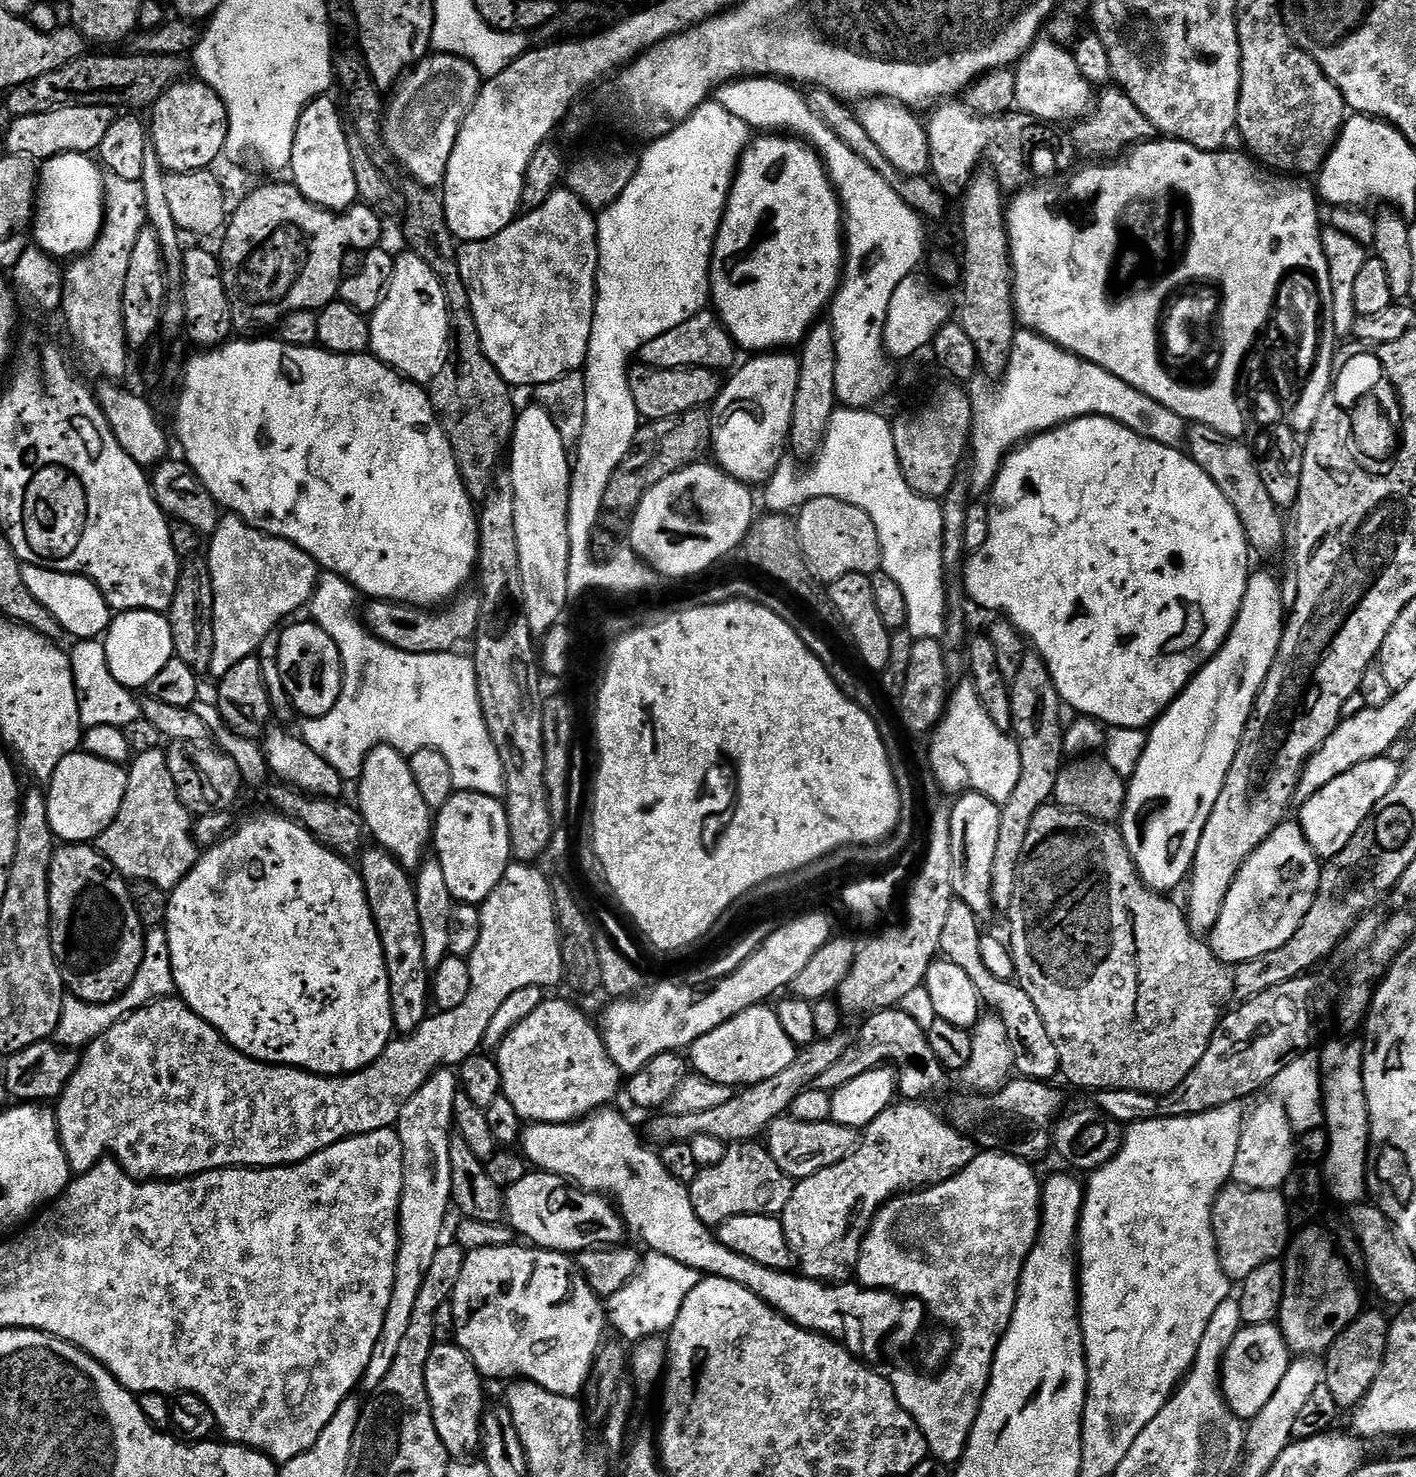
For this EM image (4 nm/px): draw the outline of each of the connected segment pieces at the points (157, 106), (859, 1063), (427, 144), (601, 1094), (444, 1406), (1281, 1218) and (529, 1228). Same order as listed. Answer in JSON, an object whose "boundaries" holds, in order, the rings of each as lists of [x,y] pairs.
{"boundaries":[[[[177,82],[167,88],[150,108],[150,143],[158,150],[158,162],[162,162],[165,173],[203,172],[225,155],[227,106],[210,86],[201,82],[184,83]]],[[[881,1010],[871,1013],[867,1017],[868,1020],[856,1032],[856,1040],[849,1043],[848,1049],[842,1058],[838,1058],[838,1062],[834,1062],[834,1066],[830,1066],[830,1070],[825,1070],[818,1078],[814,1078],[812,1087],[822,1090],[823,1092],[837,1092],[842,1086],[846,1086],[848,1080],[853,1080],[858,1074],[869,1072],[871,1068],[883,1065],[887,1062],[898,1073],[898,1092],[904,1100],[914,1100],[917,1102],[928,1098],[928,1095],[943,1082],[946,1077],[945,1069],[940,1067],[938,1058],[934,1058],[934,1050],[930,1050],[928,1038],[925,1029],[920,1028],[920,1024],[908,1012],[900,1012],[904,1010]]],[[[429,54],[411,69],[410,74],[405,75],[404,79],[400,81],[398,87],[391,93],[391,98],[386,104],[386,115],[384,117],[384,136],[388,140],[389,148],[392,151],[392,160],[398,165],[401,164],[407,174],[413,181],[421,184],[421,186],[429,189],[439,189],[444,183],[444,175],[446,174],[446,166],[450,162],[450,154],[454,150],[454,142],[458,142],[458,130],[462,130],[462,122],[466,122],[466,114],[470,114],[470,110],[474,106],[474,102],[478,98],[480,93],[480,86],[482,83],[482,77],[479,70],[473,66],[472,61],[464,60],[461,56],[446,56],[443,54]]],[[[544,999],[530,1018],[522,1018],[522,1022],[510,1030],[508,1037],[495,1049],[494,1059],[502,1074],[502,1095],[510,1098],[524,1122],[571,1124],[573,1120],[583,1120],[591,1112],[611,1105],[612,1099],[622,1092],[622,1073],[608,1056],[599,1027],[588,1021],[586,1013],[564,1000]]],[[[437,1342],[430,1350],[430,1358],[426,1358],[426,1394],[430,1398],[430,1410],[434,1418],[434,1430],[438,1430],[438,1438],[442,1438],[442,1446],[446,1446],[449,1457],[468,1458],[481,1451],[480,1424],[484,1421],[486,1403],[484,1404],[484,1384],[480,1372],[463,1348],[455,1342]]],[[[1225,1186],[1212,1207],[1212,1233],[1216,1239],[1216,1254],[1229,1281],[1242,1282],[1254,1274],[1258,1266],[1280,1260],[1290,1244],[1288,1228],[1288,1207],[1279,1191]]],[[[539,1170],[529,1171],[522,1182],[507,1189],[504,1196],[504,1210],[507,1223],[513,1233],[525,1236],[529,1245],[546,1248],[549,1252],[563,1252],[565,1254],[579,1254],[588,1248],[601,1246],[620,1246],[625,1243],[626,1225],[620,1217],[615,1204],[606,1196],[594,1192],[586,1192],[583,1188],[577,1188],[571,1183],[565,1182],[561,1176],[555,1176],[549,1172]]]]}

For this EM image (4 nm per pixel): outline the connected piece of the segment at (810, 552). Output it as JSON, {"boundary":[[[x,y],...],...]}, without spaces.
{"boundary":[[[814,498],[808,500],[800,509],[794,520],[795,539],[798,541],[798,551],[808,564],[813,581],[821,585],[833,584],[845,574],[862,574],[871,576],[882,568],[882,546],[878,542],[878,530],[874,522],[870,522],[870,514],[866,510],[858,510],[858,506],[850,506],[850,502],[842,502],[838,498]]]}

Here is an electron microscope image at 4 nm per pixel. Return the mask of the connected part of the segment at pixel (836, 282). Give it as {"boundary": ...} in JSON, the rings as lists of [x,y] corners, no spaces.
{"boundary":[[[760,134],[749,143],[745,148],[743,156],[740,157],[740,166],[736,170],[736,179],[732,181],[732,192],[728,196],[728,205],[724,211],[724,221],[720,224],[720,229],[716,235],[716,245],[712,251],[712,282],[710,285],[710,300],[714,305],[714,311],[717,316],[720,317],[720,321],[727,326],[728,332],[731,334],[733,340],[741,349],[749,348],[749,353],[752,354],[764,354],[769,350],[788,350],[793,346],[799,345],[803,341],[804,337],[808,335],[808,331],[811,330],[812,325],[817,323],[821,319],[820,311],[827,309],[832,303],[832,297],[836,295],[836,289],[841,284],[841,273],[844,266],[844,209],[840,206],[840,195],[836,193],[836,188],[832,184],[832,179],[828,177],[828,171],[824,169],[824,164],[820,160],[820,156],[816,153],[815,148],[809,146],[805,141],[799,138],[793,138],[788,134]]]}

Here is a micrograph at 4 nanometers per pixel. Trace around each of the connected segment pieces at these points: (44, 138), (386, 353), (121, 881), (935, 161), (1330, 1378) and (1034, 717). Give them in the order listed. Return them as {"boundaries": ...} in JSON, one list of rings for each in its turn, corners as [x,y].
{"boundaries":[[[[74,106],[59,108],[46,114],[18,116],[11,121],[4,144],[9,156],[31,156],[37,162],[43,162],[67,152],[92,154],[97,151],[102,137],[114,126],[118,112],[110,106]]],[[[412,251],[396,256],[394,278],[386,298],[378,310],[371,313],[371,355],[395,368],[401,376],[421,385],[431,385],[448,357],[449,307],[442,282],[434,270]]],[[[65,843],[52,856],[48,889],[52,949],[65,989],[87,1004],[117,1000],[134,982],[144,957],[146,927],[139,920],[129,881],[91,843]]],[[[949,98],[937,103],[928,114],[926,127],[930,172],[945,193],[952,194],[955,188],[963,189],[983,165],[980,163],[984,156],[992,163],[991,171],[1004,190],[1023,189],[1031,181],[1028,179],[1032,175],[1040,176],[1036,178],[1048,178],[1056,173],[1067,173],[1073,167],[1071,135],[1064,133],[1063,136],[1047,123],[1034,122],[1033,116],[1028,113],[1013,110],[1002,116],[980,116],[959,99]]],[[[1361,1311],[1343,1330],[1338,1338],[1328,1347],[1323,1357],[1324,1385],[1334,1394],[1334,1402],[1342,1410],[1357,1408],[1366,1398],[1370,1386],[1374,1386],[1374,1378],[1382,1370],[1382,1362],[1388,1345],[1389,1317],[1380,1312]]],[[[1051,680],[1042,684],[1034,710],[1028,710],[1028,726],[1018,726],[1012,720],[1011,735],[1020,751],[1022,770],[1018,774],[1018,786],[1014,794],[1000,805],[998,822],[998,847],[994,850],[994,870],[992,871],[992,907],[1000,914],[1007,913],[1014,898],[1014,882],[1018,882],[1018,862],[1022,858],[1022,846],[1026,846],[1026,834],[1030,834],[1030,822],[1043,804],[1049,803],[1056,795],[1056,783],[1062,765],[1065,763],[1064,734],[1058,720],[1061,702],[1058,690]]]]}

